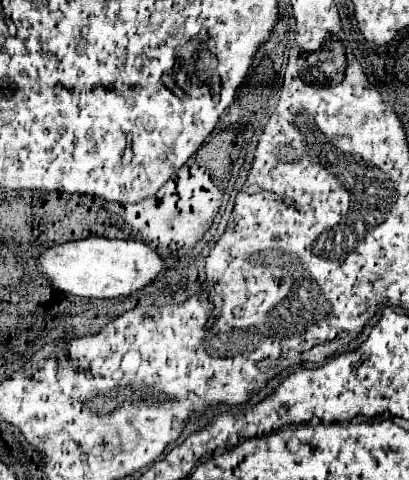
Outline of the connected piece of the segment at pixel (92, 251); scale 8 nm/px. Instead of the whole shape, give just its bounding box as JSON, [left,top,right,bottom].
[37,238,165,298]

